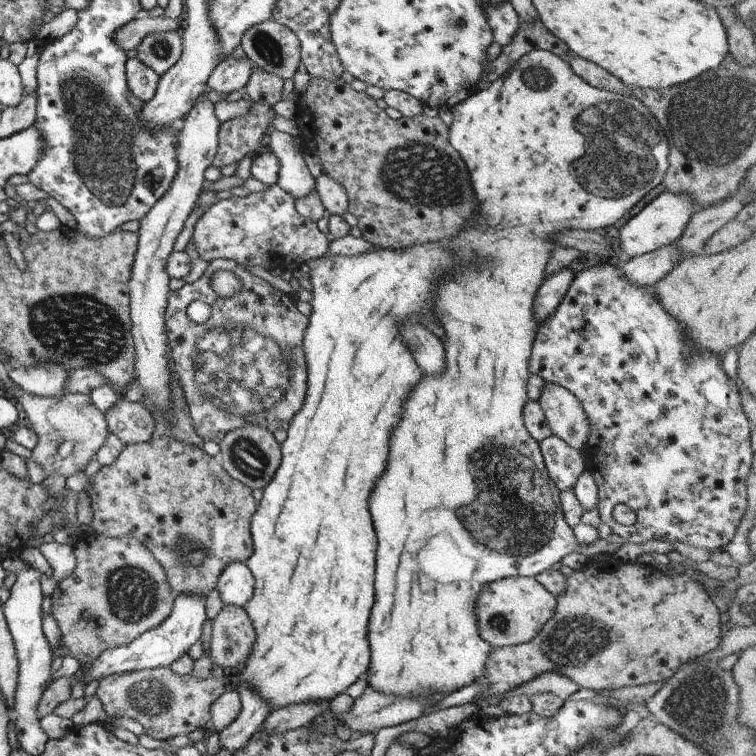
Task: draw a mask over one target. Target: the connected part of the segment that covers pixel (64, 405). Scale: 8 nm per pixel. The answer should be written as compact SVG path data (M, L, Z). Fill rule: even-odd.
M21 388L5 390L5 393L15 398L16 404L27 416L31 430L37 432L37 444L31 450L30 459L45 470L45 479L51 474L67 479L81 472L107 440L110 430L107 428L104 414L95 408L89 395L67 393L55 398L40 397L27 394Z

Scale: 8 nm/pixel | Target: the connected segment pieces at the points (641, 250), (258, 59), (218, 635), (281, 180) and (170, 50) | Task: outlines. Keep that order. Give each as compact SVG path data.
M664 191L659 193L657 197L653 198L646 206L643 206L632 218L618 225L618 252L629 256L629 258L635 258L648 252L653 252L657 248L661 248L661 246L671 244L671 242L676 242L683 234L689 218L693 216L695 210L697 208L695 202L691 200L691 196L671 194L671 192Z
M271 18L247 28L240 36L239 46L255 67L283 81L293 76L300 63L297 36Z
M223 605L212 620L210 660L222 669L243 665L253 640L255 631L244 608Z
M270 129L266 149L275 154L279 176L277 184L288 192L294 200L313 192L315 178L311 176L303 162L304 149L297 138L290 134Z
M167 30L145 34L134 49L135 59L148 66L155 74L162 75L181 56L180 31Z

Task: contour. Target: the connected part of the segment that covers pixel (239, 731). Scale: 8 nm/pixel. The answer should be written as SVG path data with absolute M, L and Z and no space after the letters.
M238 681L236 687L241 710L229 726L218 732L219 748L226 749L231 755L247 746L247 740L261 728L271 711L267 702L263 702L263 698L249 684Z

